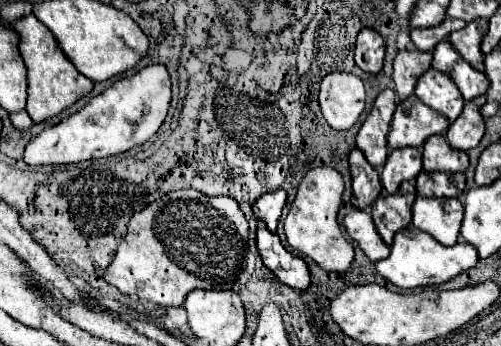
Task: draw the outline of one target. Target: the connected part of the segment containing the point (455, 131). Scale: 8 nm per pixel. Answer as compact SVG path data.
M467 101L461 115L449 125L445 137L453 149L469 151L479 145L483 135L485 135L485 123L479 113L479 107L473 101Z

